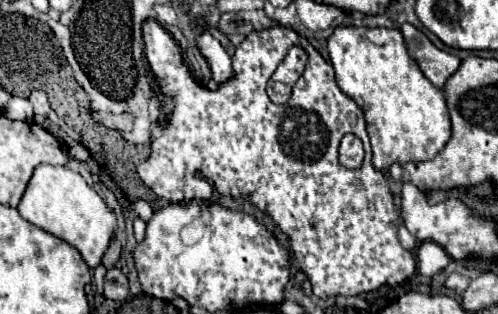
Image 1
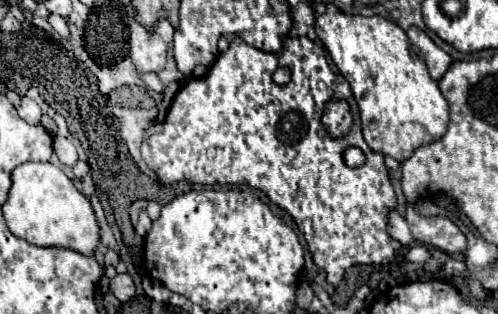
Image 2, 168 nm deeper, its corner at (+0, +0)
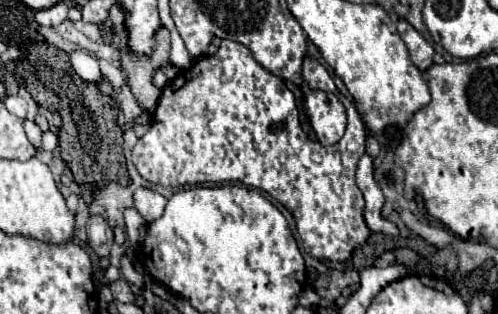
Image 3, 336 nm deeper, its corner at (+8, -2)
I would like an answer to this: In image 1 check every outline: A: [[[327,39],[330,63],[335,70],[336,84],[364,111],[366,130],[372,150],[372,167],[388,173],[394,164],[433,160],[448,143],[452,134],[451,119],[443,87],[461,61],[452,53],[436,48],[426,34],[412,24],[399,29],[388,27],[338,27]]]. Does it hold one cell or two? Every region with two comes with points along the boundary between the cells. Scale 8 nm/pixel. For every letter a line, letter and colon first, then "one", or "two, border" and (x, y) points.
A: two, border (400, 29), (407, 53), (415, 61), (421, 73), (434, 85), (442, 89)

